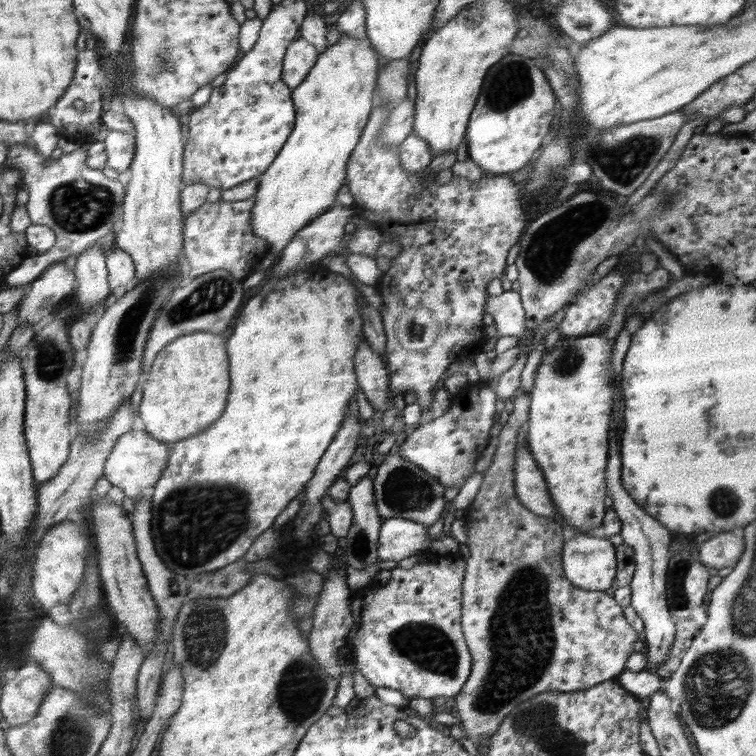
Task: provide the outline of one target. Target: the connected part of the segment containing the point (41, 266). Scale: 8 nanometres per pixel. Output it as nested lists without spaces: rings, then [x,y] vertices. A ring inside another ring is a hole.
[[[6,142],[8,156],[3,167],[16,167],[22,174],[23,187],[28,189],[29,199],[26,202],[30,220],[34,224],[48,226],[56,234],[53,248],[38,254],[36,258],[26,258],[13,273],[6,278],[6,288],[22,287],[38,279],[43,270],[62,261],[68,256],[79,255],[104,238],[114,225],[121,220],[121,208],[124,203],[126,187],[117,179],[110,179],[88,165],[87,151],[79,147],[70,154],[62,154],[58,159],[38,154],[36,146],[18,142]]]

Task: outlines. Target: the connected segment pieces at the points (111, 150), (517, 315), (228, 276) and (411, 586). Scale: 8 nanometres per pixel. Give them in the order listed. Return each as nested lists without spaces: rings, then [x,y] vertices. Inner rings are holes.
[[[134,130],[128,132],[109,131],[104,139],[107,165],[118,172],[124,172],[132,164],[134,156]]]
[[[508,290],[500,296],[489,296],[485,304],[487,313],[498,330],[494,340],[502,336],[523,336],[526,332],[526,316],[518,292]]]
[[[224,269],[213,270],[210,273],[192,279],[192,282],[187,286],[178,288],[168,298],[157,314],[157,318],[154,320],[148,334],[148,344],[145,346],[145,353],[141,360],[140,382],[138,382],[130,400],[135,414],[138,412],[138,406],[142,401],[148,374],[152,372],[151,367],[154,356],[170,345],[170,342],[177,341],[178,338],[185,334],[190,334],[190,332],[201,333],[204,331],[218,334],[218,332],[226,330],[230,326],[230,322],[234,320],[234,316],[238,314],[238,308],[242,306],[242,300],[244,300],[244,294],[242,294],[240,280],[236,280],[229,270]]]
[[[454,555],[445,557],[431,557],[425,563],[416,563],[410,569],[404,569],[399,566],[390,570],[390,581],[386,582],[384,586],[376,588],[369,592],[362,588],[356,595],[353,595],[350,601],[350,610],[352,610],[353,625],[348,633],[348,643],[353,647],[354,662],[360,670],[360,674],[370,682],[375,688],[393,688],[399,690],[404,697],[408,699],[413,698],[436,698],[436,696],[458,696],[462,690],[462,685],[470,675],[472,668],[472,658],[470,650],[468,650],[467,642],[465,641],[463,630],[461,627],[462,610],[462,593],[464,582],[464,560],[454,560]]]

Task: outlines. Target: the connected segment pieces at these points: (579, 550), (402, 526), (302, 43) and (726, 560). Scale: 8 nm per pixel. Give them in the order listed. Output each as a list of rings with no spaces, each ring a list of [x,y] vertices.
[[[571,533],[565,544],[565,575],[574,586],[584,590],[602,590],[616,580],[614,546],[609,538]]]
[[[389,518],[382,520],[382,532],[378,539],[378,563],[386,561],[395,561],[398,563],[405,560],[408,556],[416,555],[416,552],[422,548],[422,551],[428,550],[432,545],[432,540],[428,538],[428,526],[418,524],[408,518]]]
[[[299,38],[289,46],[289,52],[285,54],[284,60],[284,82],[290,88],[301,85],[308,77],[310,69],[320,56],[313,43],[304,38]]]
[[[730,532],[730,534],[718,534],[716,538],[710,538],[698,548],[700,562],[706,567],[726,568],[734,566],[744,550],[742,534],[740,532]]]

